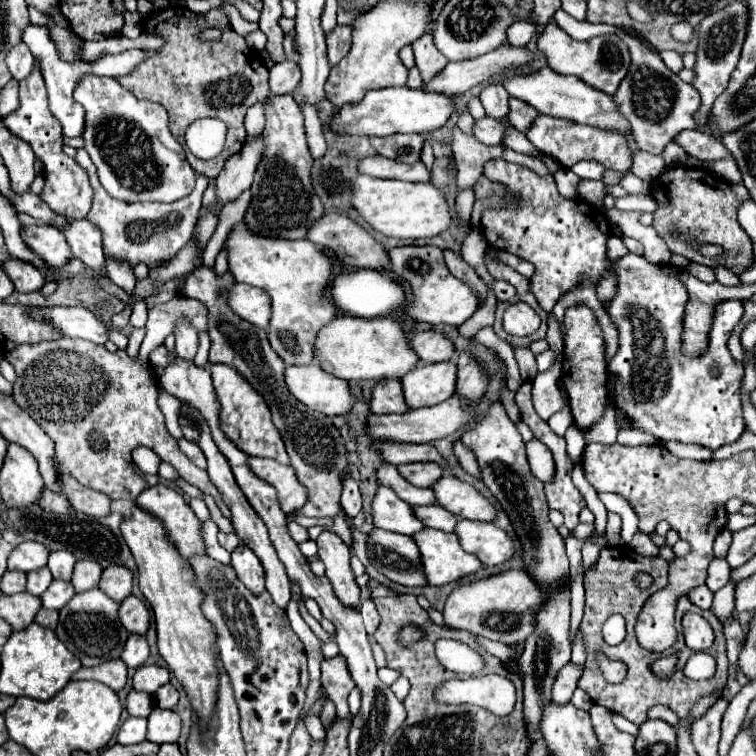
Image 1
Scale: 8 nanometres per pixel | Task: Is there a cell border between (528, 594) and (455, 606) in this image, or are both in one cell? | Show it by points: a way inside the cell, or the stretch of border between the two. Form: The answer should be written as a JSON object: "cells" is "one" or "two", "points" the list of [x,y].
{"cells":"one","points":[[493,605]]}

